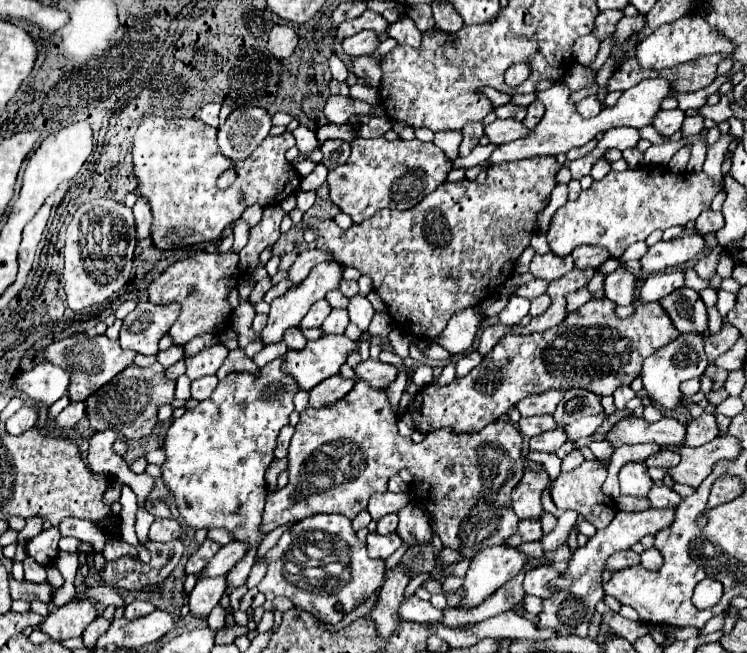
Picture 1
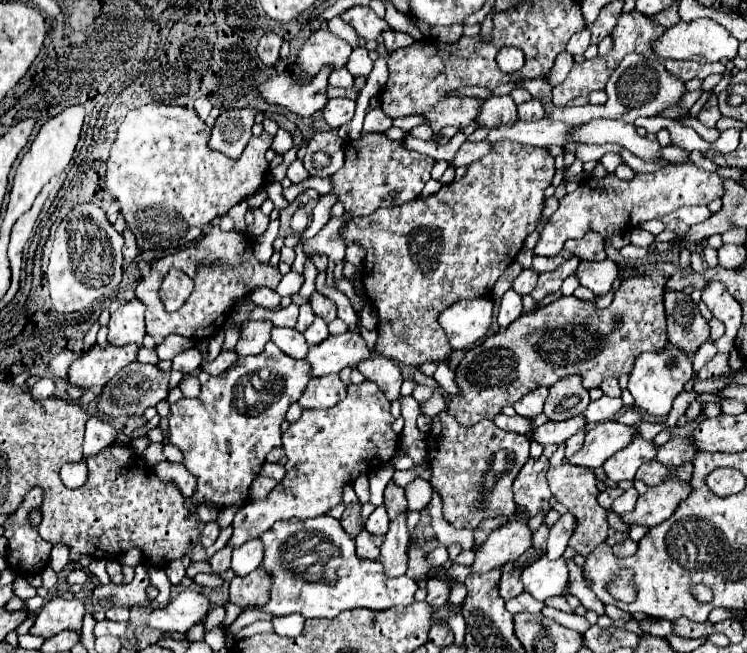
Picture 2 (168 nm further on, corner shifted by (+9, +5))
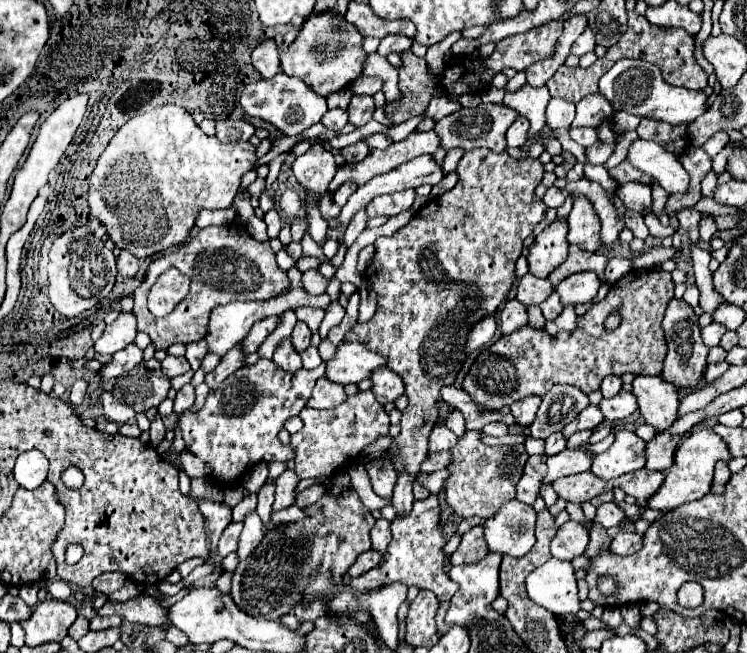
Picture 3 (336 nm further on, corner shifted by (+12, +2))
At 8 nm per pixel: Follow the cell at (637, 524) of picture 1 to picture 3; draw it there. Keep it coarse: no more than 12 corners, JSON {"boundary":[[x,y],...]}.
{"boundary":[[706,428],[678,448],[650,508],[672,510],[708,494],[728,444]]}

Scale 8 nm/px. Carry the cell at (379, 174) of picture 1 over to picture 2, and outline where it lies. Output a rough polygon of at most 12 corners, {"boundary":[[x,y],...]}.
{"boundary":[[361,133],[331,193],[353,217],[419,197],[435,159]]}

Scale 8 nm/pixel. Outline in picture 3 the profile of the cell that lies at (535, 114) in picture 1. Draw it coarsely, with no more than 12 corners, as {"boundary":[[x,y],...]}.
{"boundary":[[524,116],[506,132],[508,146],[522,146],[528,140],[530,122]]}

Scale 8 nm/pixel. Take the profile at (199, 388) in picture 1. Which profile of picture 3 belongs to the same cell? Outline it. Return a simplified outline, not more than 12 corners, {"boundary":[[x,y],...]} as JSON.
{"boundary":[[186,384],[174,398],[174,412],[194,404],[194,386]]}

